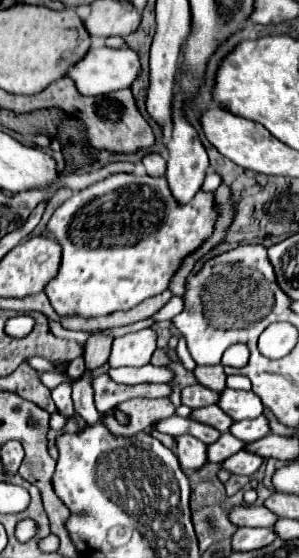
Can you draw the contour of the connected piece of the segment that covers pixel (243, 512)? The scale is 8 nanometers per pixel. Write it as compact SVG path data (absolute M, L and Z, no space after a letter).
M233 506L229 510L229 520L239 528L243 526L261 528L261 526L275 524L275 514L263 506Z

